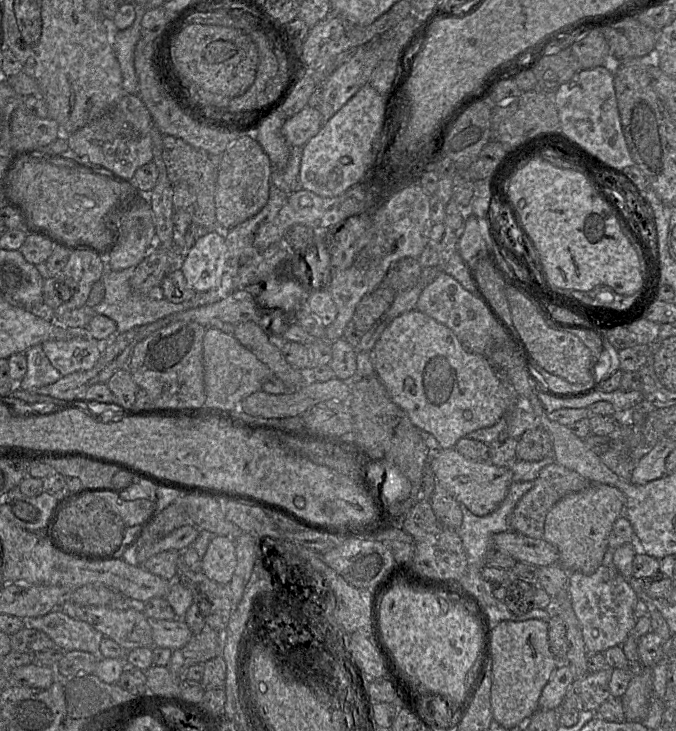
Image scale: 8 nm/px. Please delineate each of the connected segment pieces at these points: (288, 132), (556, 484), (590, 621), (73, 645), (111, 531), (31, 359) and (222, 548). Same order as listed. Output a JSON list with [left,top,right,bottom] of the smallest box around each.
[[282,107,323,147],[510,462,591,539],[568,564,651,653],[26,608,105,655],[51,494,125,554],[17,344,62,391],[201,536,236,586]]

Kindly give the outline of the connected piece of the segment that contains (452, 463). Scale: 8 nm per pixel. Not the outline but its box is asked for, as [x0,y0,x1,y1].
[429,448,513,517]

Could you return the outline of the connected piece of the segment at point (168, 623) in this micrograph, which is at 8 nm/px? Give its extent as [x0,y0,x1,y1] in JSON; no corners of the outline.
[150,618,193,650]

